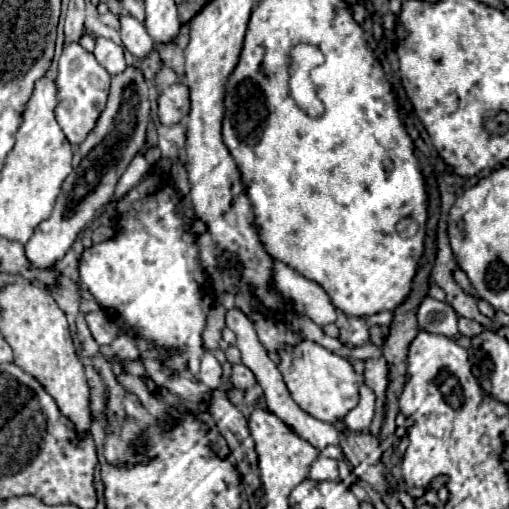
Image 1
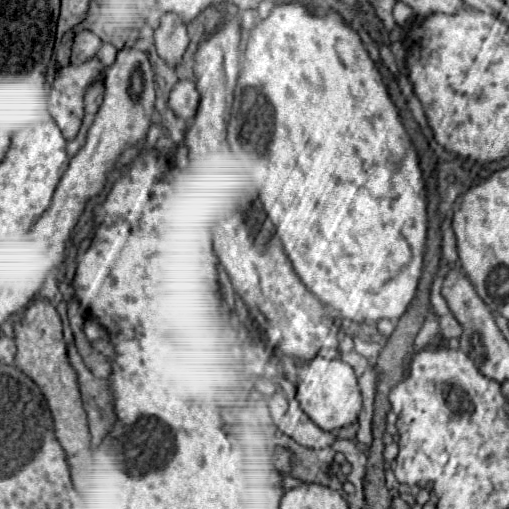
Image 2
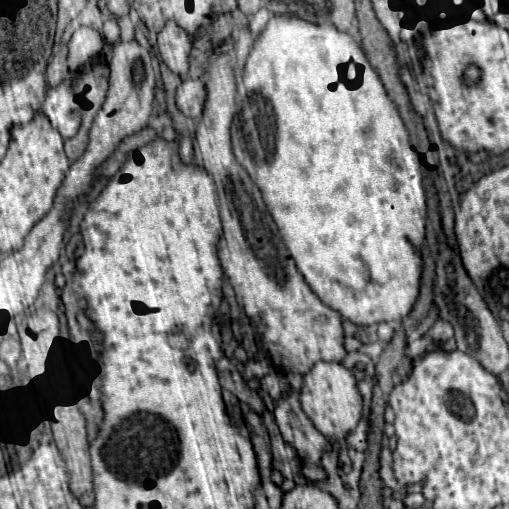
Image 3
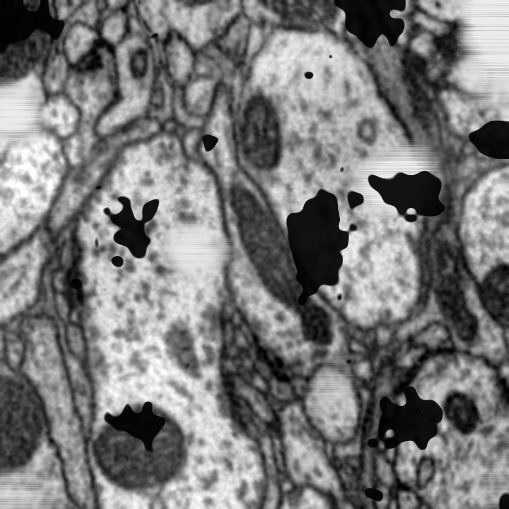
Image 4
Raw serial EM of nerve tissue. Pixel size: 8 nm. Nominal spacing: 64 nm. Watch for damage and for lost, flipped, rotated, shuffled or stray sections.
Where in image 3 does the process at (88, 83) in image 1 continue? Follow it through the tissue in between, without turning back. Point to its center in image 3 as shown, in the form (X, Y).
(63, 110)

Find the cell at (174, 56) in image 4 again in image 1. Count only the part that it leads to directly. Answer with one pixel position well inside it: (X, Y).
(163, 18)

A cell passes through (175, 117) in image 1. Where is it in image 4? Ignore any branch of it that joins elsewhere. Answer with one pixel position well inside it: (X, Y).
(199, 96)

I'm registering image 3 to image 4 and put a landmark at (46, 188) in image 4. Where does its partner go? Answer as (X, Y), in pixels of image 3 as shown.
(46, 188)

